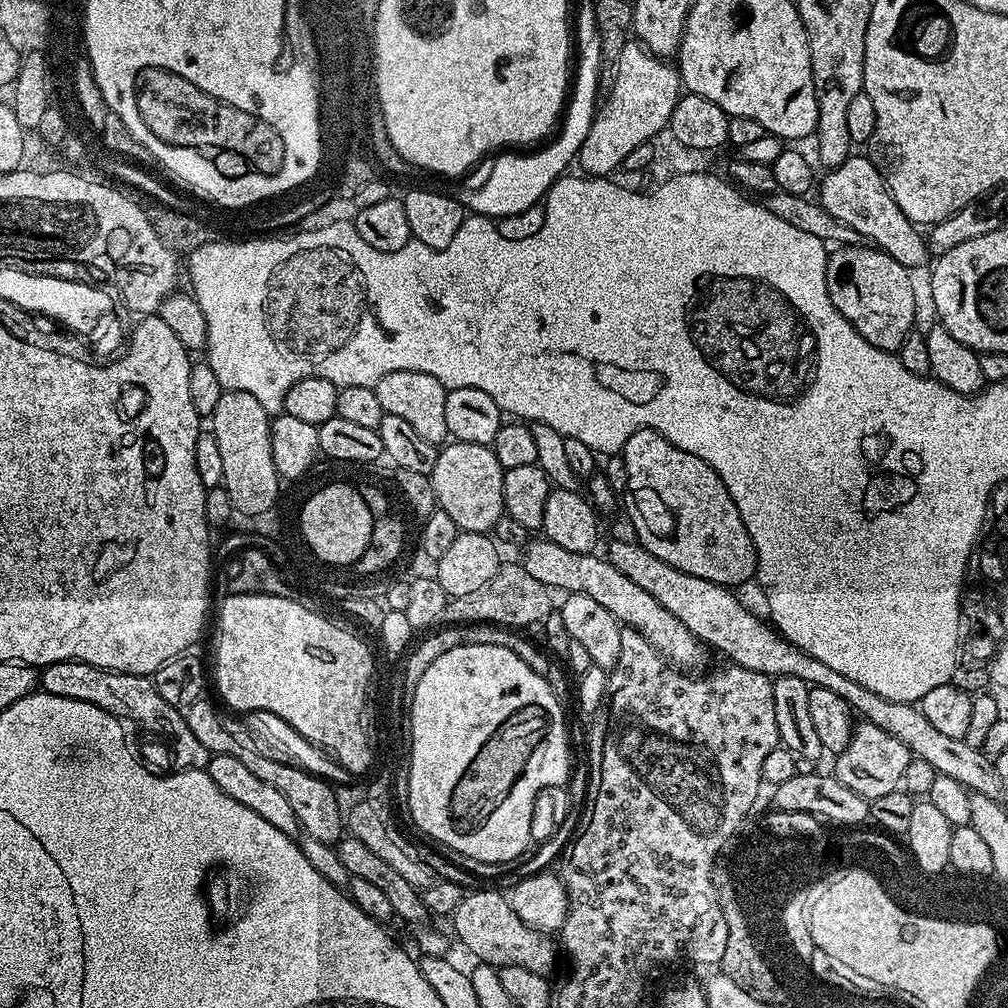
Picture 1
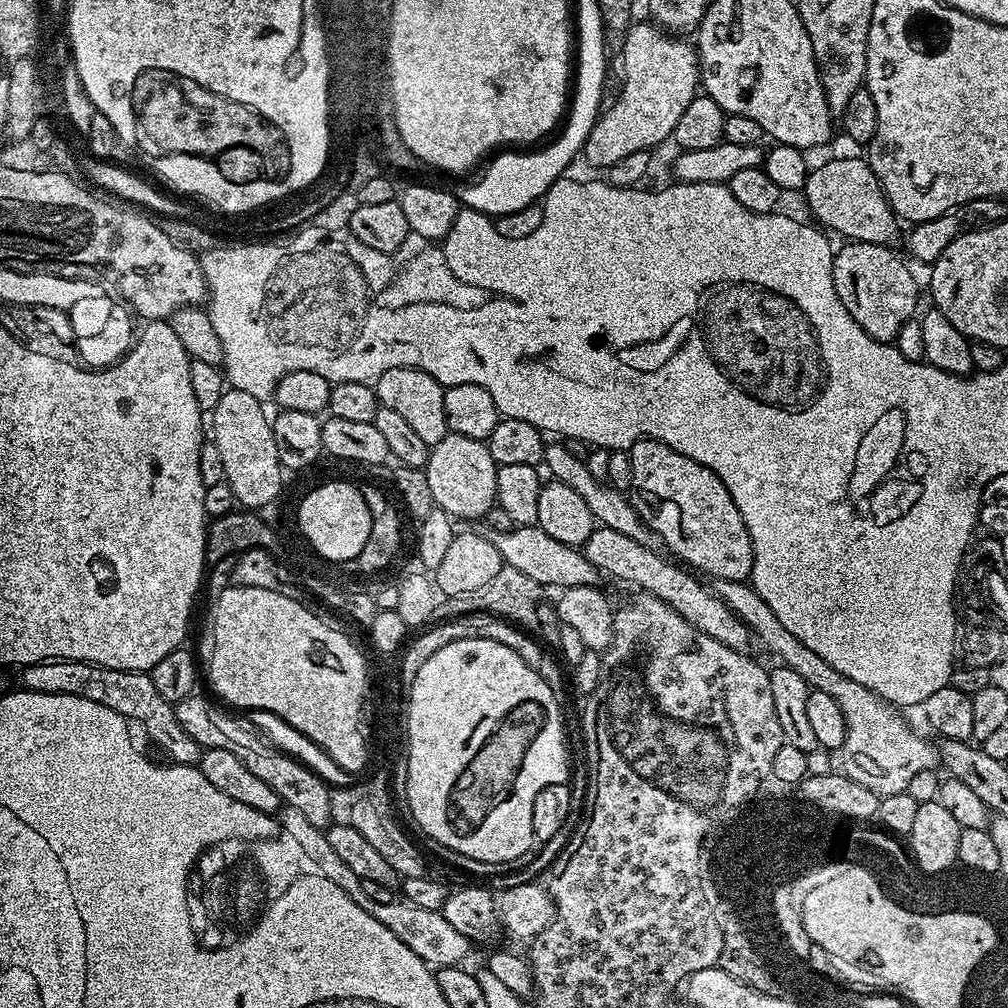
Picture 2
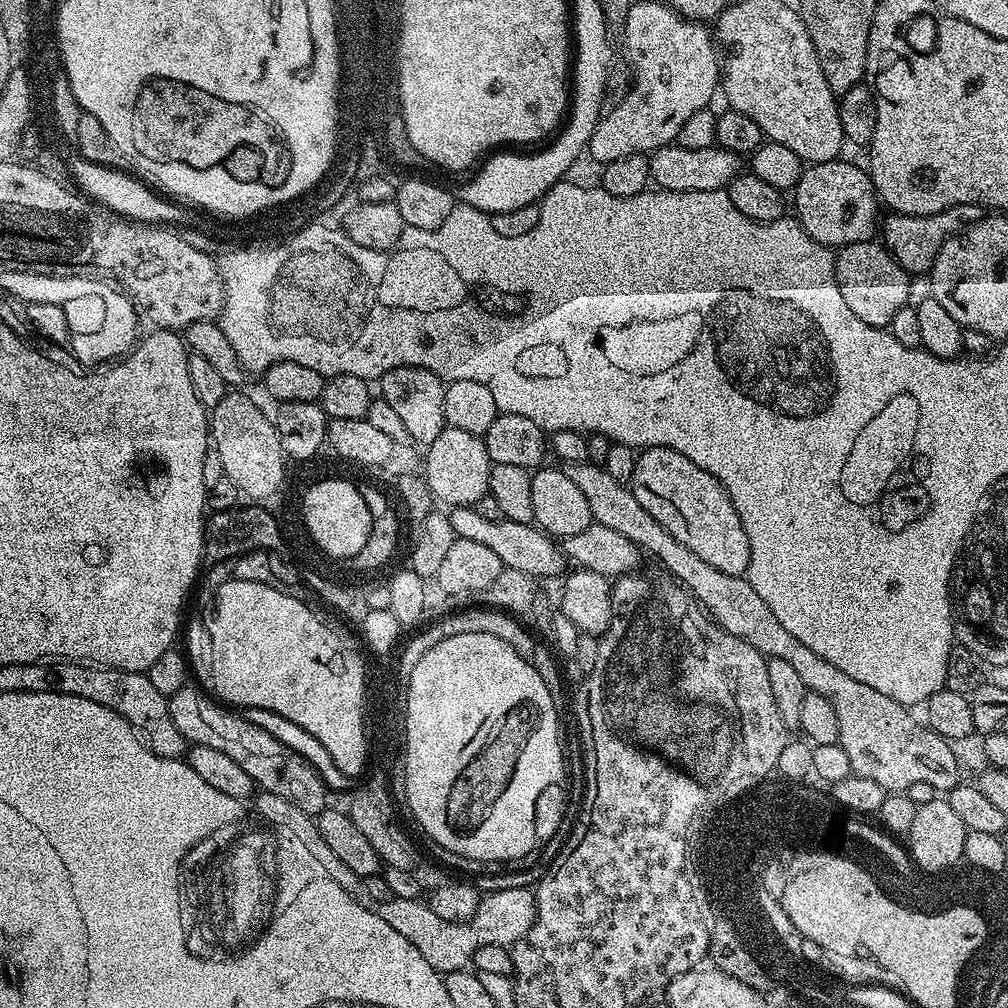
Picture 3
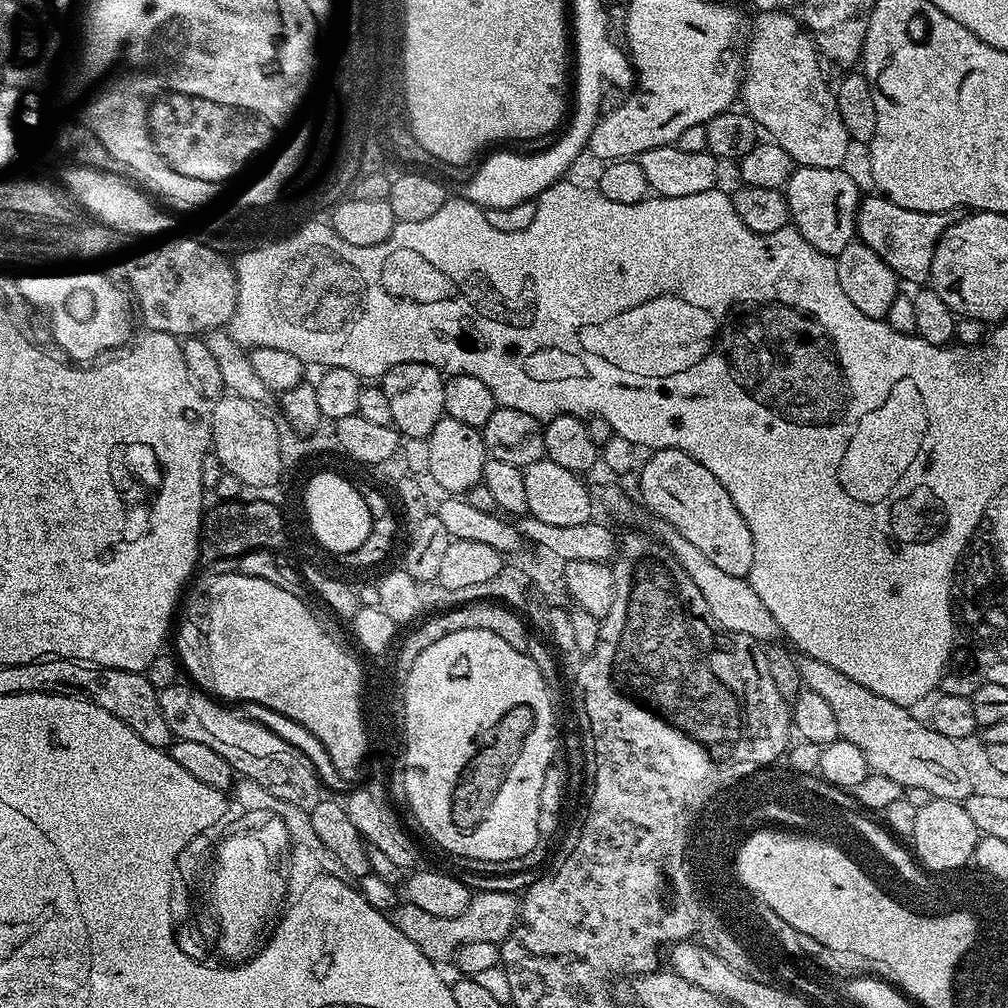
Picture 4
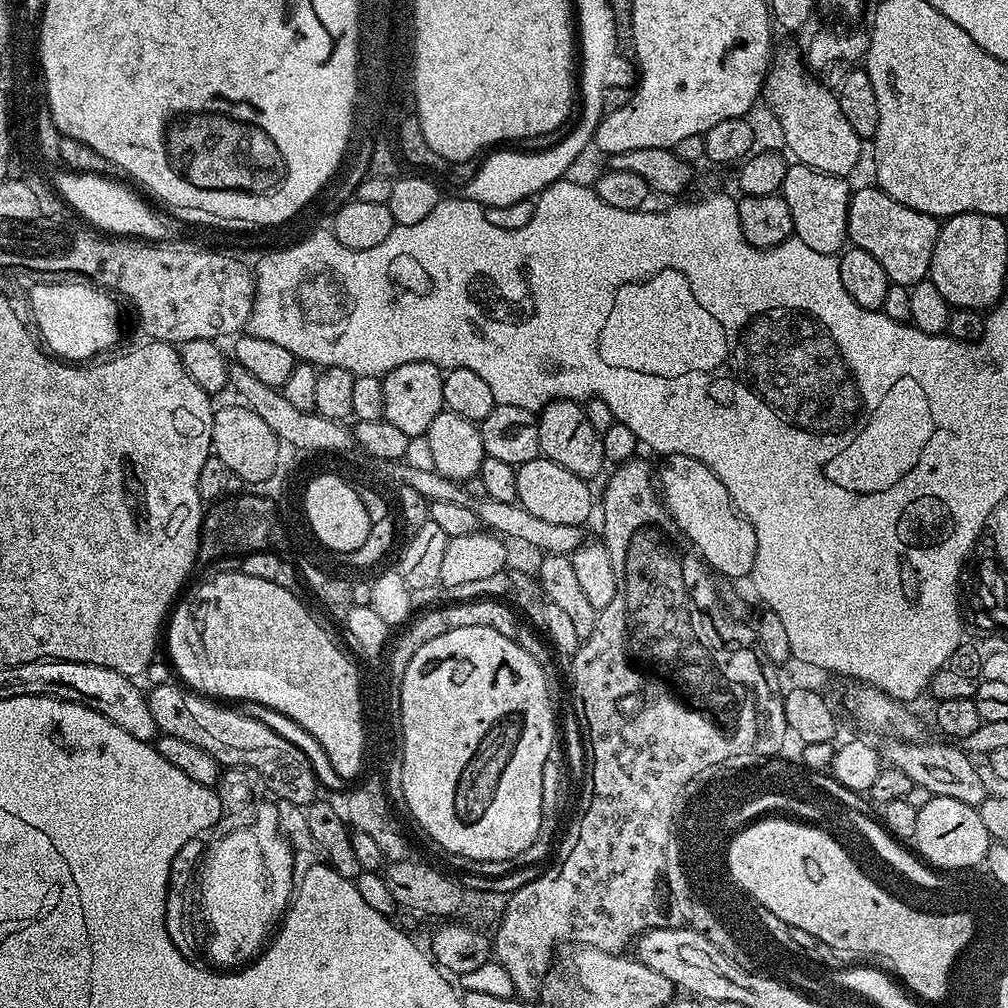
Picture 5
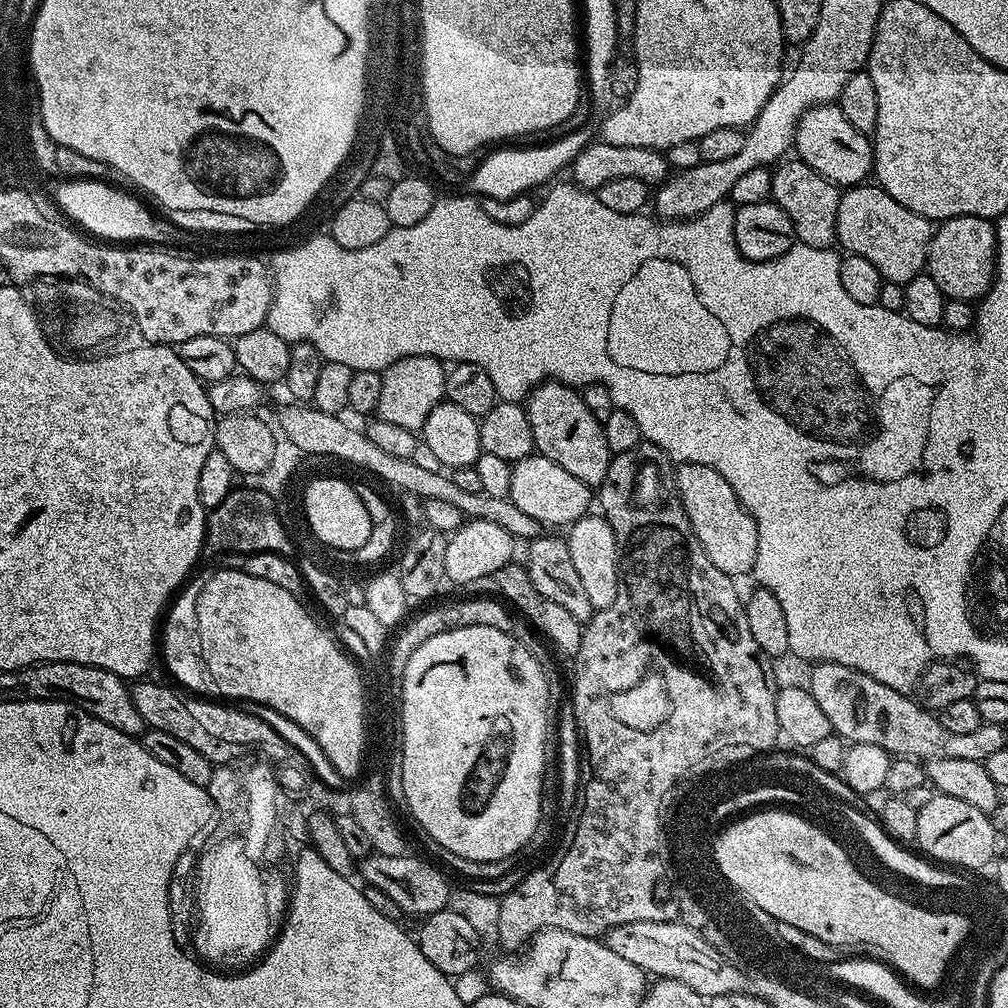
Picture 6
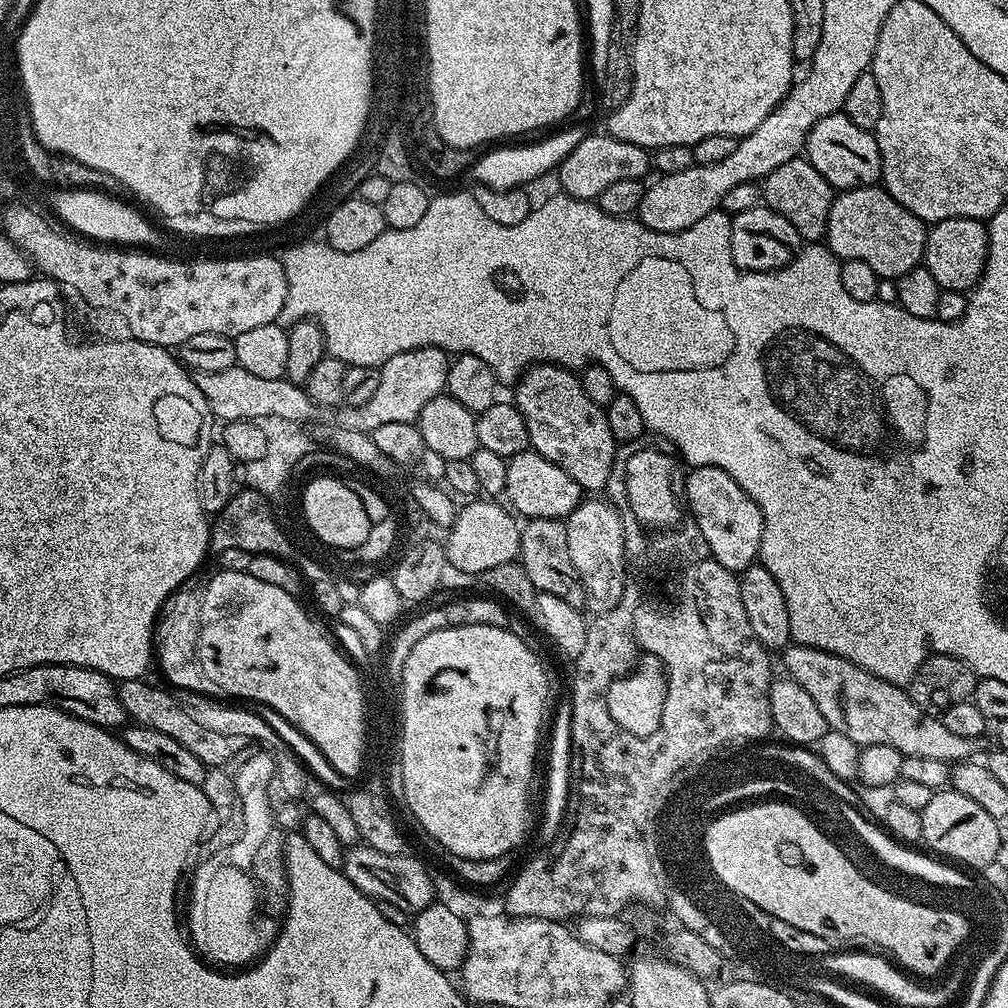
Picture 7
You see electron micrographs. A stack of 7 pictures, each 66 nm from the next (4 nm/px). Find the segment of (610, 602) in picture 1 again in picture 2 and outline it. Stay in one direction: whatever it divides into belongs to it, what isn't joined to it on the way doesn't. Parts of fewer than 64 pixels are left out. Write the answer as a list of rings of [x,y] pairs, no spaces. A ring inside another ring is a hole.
[[[539,526],[530,528],[512,527],[508,532],[493,532],[490,539],[498,546],[498,554],[502,554],[505,565],[514,570],[522,570],[529,578],[534,578],[545,589],[563,590],[574,586],[592,586],[597,582],[596,567],[584,557],[579,547],[558,542],[558,538],[550,538]]]

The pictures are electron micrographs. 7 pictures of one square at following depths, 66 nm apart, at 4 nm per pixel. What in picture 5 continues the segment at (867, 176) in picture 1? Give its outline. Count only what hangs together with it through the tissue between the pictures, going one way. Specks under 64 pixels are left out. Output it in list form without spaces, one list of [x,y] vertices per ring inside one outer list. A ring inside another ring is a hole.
[[[799,162],[789,163],[779,195],[784,197],[786,206],[790,206],[795,239],[806,242],[806,246],[810,246],[810,250],[818,250],[818,254],[836,256],[845,247],[848,234],[848,203],[853,194],[848,183],[845,177],[815,172],[810,166]]]

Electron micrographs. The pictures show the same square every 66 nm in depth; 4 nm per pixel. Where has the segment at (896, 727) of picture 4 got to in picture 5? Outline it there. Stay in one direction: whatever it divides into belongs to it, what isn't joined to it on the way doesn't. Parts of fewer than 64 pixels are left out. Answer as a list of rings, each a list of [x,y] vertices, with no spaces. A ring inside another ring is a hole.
[[[892,742],[888,748],[888,756],[886,752],[887,763],[891,767],[902,770],[902,774],[907,774],[915,787],[930,790],[933,796],[949,796],[958,798],[958,802],[979,806],[990,795],[990,788],[984,785],[984,780],[976,769],[977,761],[963,747],[952,742],[924,743]]]

